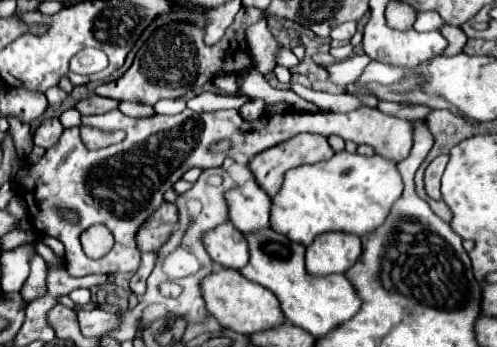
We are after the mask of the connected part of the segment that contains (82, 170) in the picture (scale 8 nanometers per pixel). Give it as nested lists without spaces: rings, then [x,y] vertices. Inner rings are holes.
[[[356,108],[352,112],[284,112],[284,114],[264,114],[254,122],[244,120],[238,110],[216,110],[216,112],[202,112],[196,114],[192,110],[184,110],[176,116],[160,116],[154,114],[150,118],[130,118],[124,116],[120,110],[112,110],[106,112],[102,116],[82,116],[82,124],[84,126],[92,126],[98,128],[102,132],[114,132],[114,130],[124,130],[126,138],[118,144],[100,148],[100,150],[88,150],[80,138],[80,128],[68,128],[64,130],[64,134],[60,136],[60,142],[46,150],[46,154],[42,156],[40,162],[36,162],[30,168],[30,174],[26,176],[24,186],[20,186],[18,194],[26,200],[26,208],[28,208],[28,220],[30,224],[44,234],[50,234],[58,240],[62,240],[62,244],[66,246],[66,268],[70,276],[88,276],[88,274],[98,274],[98,272],[136,272],[140,268],[140,250],[136,248],[136,232],[140,230],[140,224],[144,224],[144,220],[148,220],[148,216],[152,212],[156,212],[156,208],[160,208],[160,204],[164,202],[164,192],[170,190],[184,172],[188,172],[190,168],[216,168],[222,166],[226,156],[232,156],[234,162],[248,166],[250,160],[276,146],[282,144],[302,132],[312,132],[312,134],[320,134],[320,136],[340,136],[344,140],[352,140],[356,144],[370,144],[374,146],[374,150],[386,158],[392,158],[396,162],[404,160],[410,150],[412,150],[412,122],[408,120],[400,120],[388,114],[382,114],[376,108]],[[218,140],[230,140],[232,142],[232,150],[228,154],[210,154],[210,144],[218,142]],[[62,210],[70,210],[74,214],[78,214],[78,222],[68,222],[62,216]],[[92,224],[104,224],[116,238],[114,248],[98,258],[92,260],[84,254],[82,246],[80,246],[80,234],[90,228]]]

